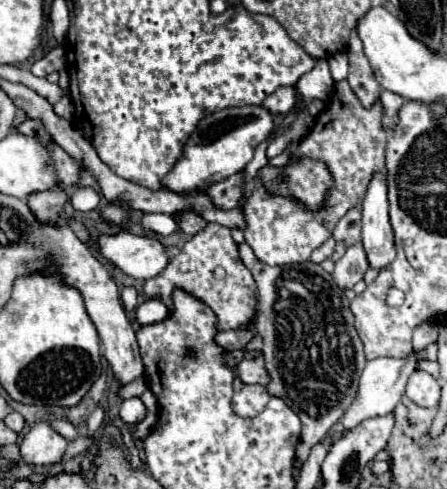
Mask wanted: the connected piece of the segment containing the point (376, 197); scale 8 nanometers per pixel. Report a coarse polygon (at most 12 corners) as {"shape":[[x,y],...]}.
{"shape":[[384,173],[362,203],[362,243],[372,269],[396,257]]}

